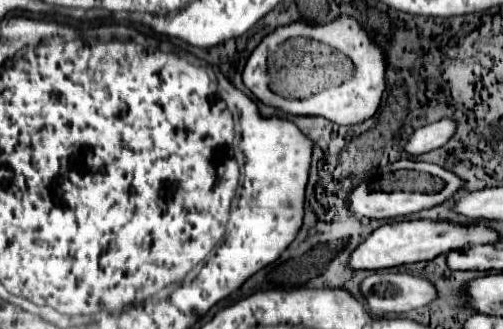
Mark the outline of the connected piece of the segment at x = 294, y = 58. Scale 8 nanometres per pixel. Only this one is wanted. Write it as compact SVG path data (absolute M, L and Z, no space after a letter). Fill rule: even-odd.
M341 16L335 22L323 26L307 26L303 22L295 22L291 26L277 28L273 34L263 38L263 42L253 50L245 64L243 84L265 106L283 110L285 114L323 116L331 122L347 126L363 122L377 112L381 94L385 90L385 56L381 54L381 48L371 42L367 32L361 30L361 26L349 16ZM307 38L325 42L327 46L333 46L333 50L341 50L341 54L345 54L355 66L353 78L349 82L343 82L341 76L335 76L333 66L329 62L323 62L323 50L307 50Z

